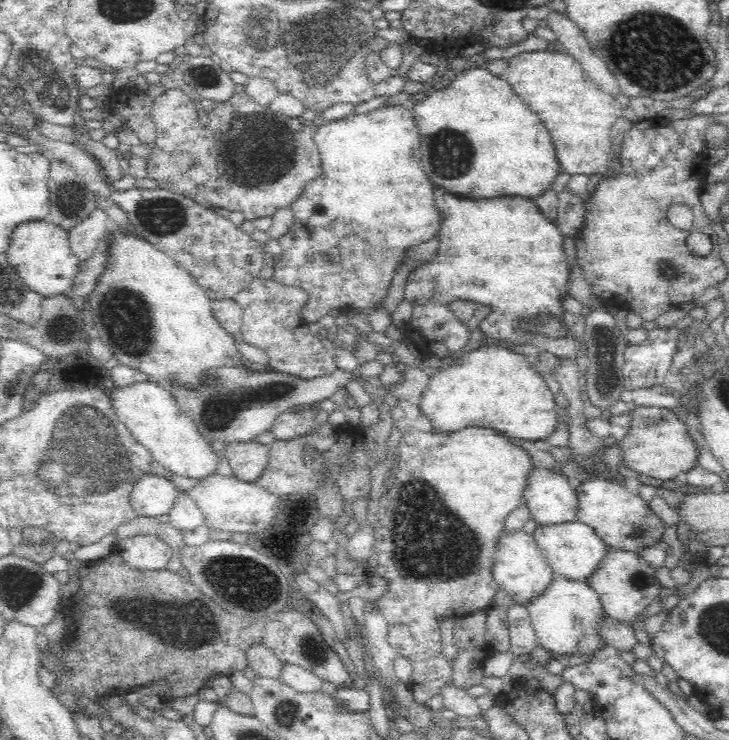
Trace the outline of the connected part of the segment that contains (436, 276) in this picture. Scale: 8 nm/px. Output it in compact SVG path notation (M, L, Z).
M436 186L433 192L435 196L435 207L439 212L441 218L440 230L437 231L437 238L439 239L440 246L438 246L438 254L427 263L421 264L416 269L411 269L408 276L408 281L405 286L405 298L412 304L412 314L408 322L408 336L410 336L412 344L426 348L431 352L431 356L446 358L447 356L460 351L468 344L470 330L469 328L460 323L458 318L452 313L448 307L450 302L454 300L464 300L464 302L476 302L476 304L484 304L490 308L490 313L479 323L480 330L486 337L494 341L503 340L508 342L511 346L528 345L534 336L541 336L538 327L544 326L548 320L557 320L564 324L564 296L568 296L568 286L570 280L570 266L568 266L568 258L562 248L563 236L560 234L556 224L552 224L542 213L539 212L537 206L532 200L527 198L520 198L519 196L502 196L502 198L490 198L490 200L472 200L470 198L463 198L459 195L446 192L442 187Z

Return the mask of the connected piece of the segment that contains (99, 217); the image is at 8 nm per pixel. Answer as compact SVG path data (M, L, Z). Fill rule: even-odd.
M96 207L78 226L67 231L72 252L79 260L88 258L105 237L108 214L104 208Z

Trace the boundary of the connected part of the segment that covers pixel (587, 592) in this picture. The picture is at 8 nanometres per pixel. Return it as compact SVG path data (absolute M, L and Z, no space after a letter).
M554 576L544 594L534 598L525 608L528 610L537 643L551 656L564 656L568 659L592 656L607 646L604 637L600 635L605 611L599 594L586 581Z

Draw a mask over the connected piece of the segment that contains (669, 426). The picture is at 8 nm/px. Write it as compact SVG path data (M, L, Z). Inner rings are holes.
M638 406L630 416L630 427L627 428L625 436L617 442L624 466L639 475L646 474L664 482L694 469L699 454L696 442L688 436L687 425L678 419L673 411L657 406Z

